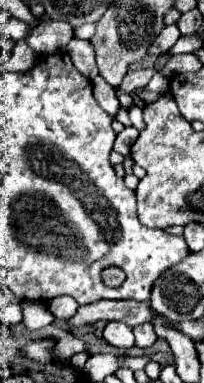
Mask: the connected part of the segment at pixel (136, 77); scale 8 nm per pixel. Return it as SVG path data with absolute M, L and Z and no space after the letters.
M132 68L132 70L128 70L128 74L124 76L124 80L118 88L126 94L134 94L136 90L140 90L142 86L146 86L150 82L152 74L154 74L154 70L142 70L142 68L136 70L136 68Z

